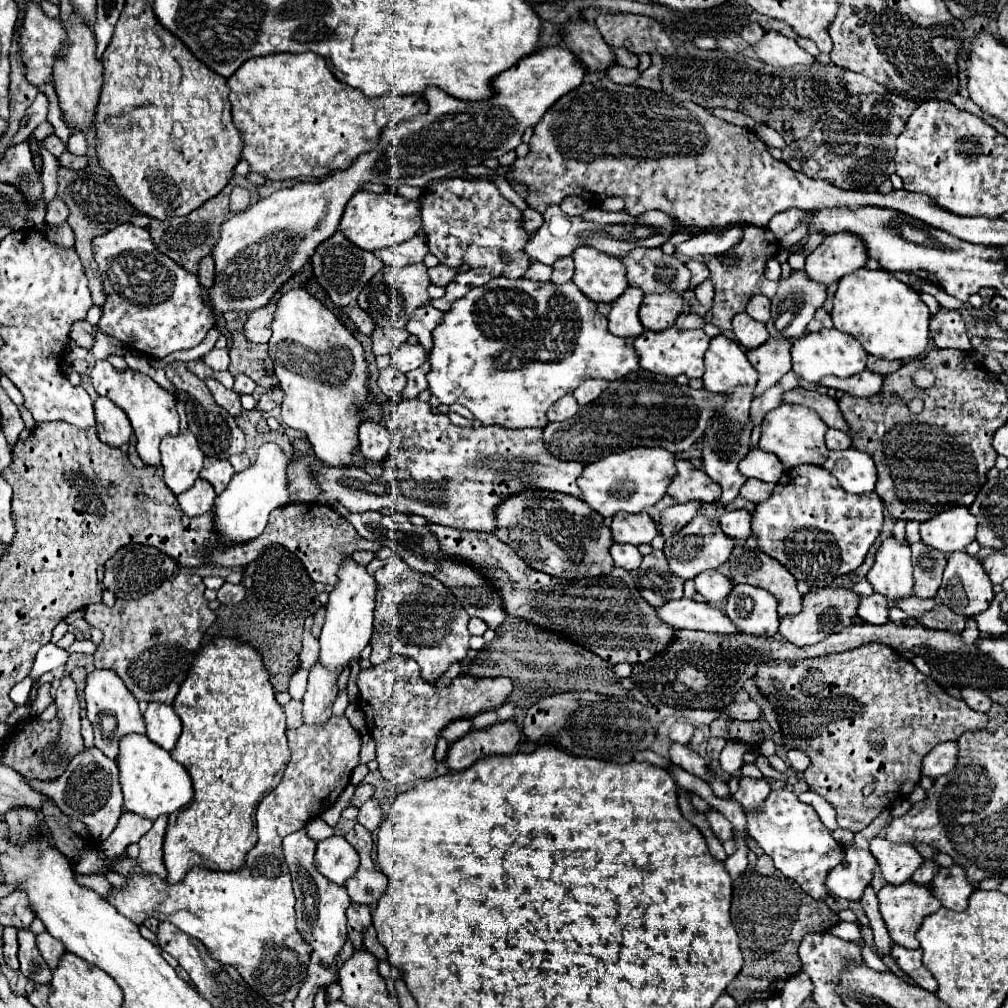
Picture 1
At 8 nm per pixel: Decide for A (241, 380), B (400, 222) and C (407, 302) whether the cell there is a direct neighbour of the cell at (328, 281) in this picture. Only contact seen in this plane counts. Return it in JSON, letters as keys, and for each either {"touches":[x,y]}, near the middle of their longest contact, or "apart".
{"A":"apart","B":{"touches":[354,243]},"C":{"touches":[366,283]}}

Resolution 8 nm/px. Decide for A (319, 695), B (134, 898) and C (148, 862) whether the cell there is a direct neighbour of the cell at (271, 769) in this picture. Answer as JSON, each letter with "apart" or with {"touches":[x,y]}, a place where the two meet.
{"A":"apart","B":{"touches":[254,822]},"C":{"touches":[162,848]}}

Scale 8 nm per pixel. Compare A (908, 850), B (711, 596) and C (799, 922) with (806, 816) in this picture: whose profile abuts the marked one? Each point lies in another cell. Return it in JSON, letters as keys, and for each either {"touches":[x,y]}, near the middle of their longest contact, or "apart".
{"A":"apart","B":"apart","C":{"touches":[790,879]}}

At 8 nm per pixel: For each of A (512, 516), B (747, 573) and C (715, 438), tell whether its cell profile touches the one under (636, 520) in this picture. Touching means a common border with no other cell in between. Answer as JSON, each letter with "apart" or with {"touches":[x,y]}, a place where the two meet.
{"A":{"touches":[611,535]},"B":"apart","C":"apart"}

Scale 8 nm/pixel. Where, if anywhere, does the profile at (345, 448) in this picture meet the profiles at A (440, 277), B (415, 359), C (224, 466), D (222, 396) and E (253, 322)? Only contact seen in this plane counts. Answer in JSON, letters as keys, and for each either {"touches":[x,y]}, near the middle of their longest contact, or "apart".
{"A":"apart","B":"apart","C":"apart","D":"apart","E":{"touches":[272,321]}}

